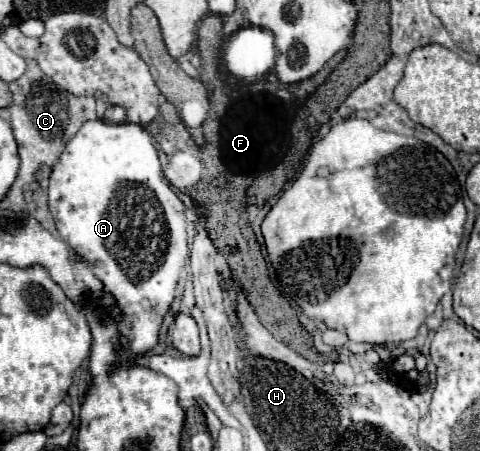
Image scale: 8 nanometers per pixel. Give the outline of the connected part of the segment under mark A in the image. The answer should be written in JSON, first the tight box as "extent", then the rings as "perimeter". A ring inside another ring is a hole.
{"extent":[48,120,188,354],"perimeter":[[[88,120],[66,144],[58,164],[52,168],[48,192],[60,238],[66,244],[72,244],[86,260],[100,262],[96,276],[100,276],[104,288],[116,296],[116,304],[120,304],[120,310],[124,312],[124,320],[118,324],[120,334],[128,340],[132,352],[146,354],[158,344],[162,318],[170,310],[176,282],[188,260],[184,204],[164,178],[150,134],[144,126],[132,122],[106,124],[102,120]]]}

